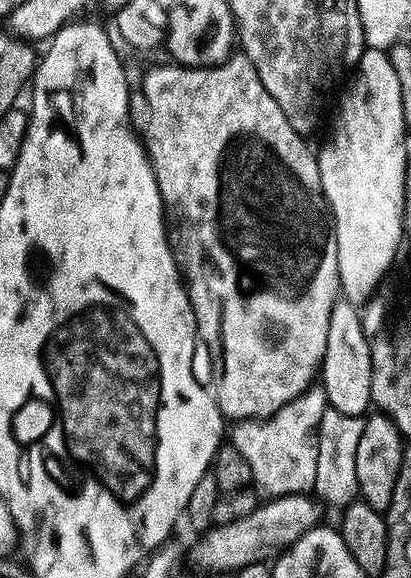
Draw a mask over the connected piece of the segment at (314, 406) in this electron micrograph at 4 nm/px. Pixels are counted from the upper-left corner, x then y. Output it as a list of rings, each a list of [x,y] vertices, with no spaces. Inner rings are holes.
[[[316,383],[305,390],[297,399],[285,403],[281,411],[261,421],[237,421],[230,426],[229,443],[241,451],[241,456],[249,459],[249,471],[254,488],[268,498],[284,497],[290,493],[310,494],[317,479],[318,429],[322,415],[329,408],[322,384]]]

